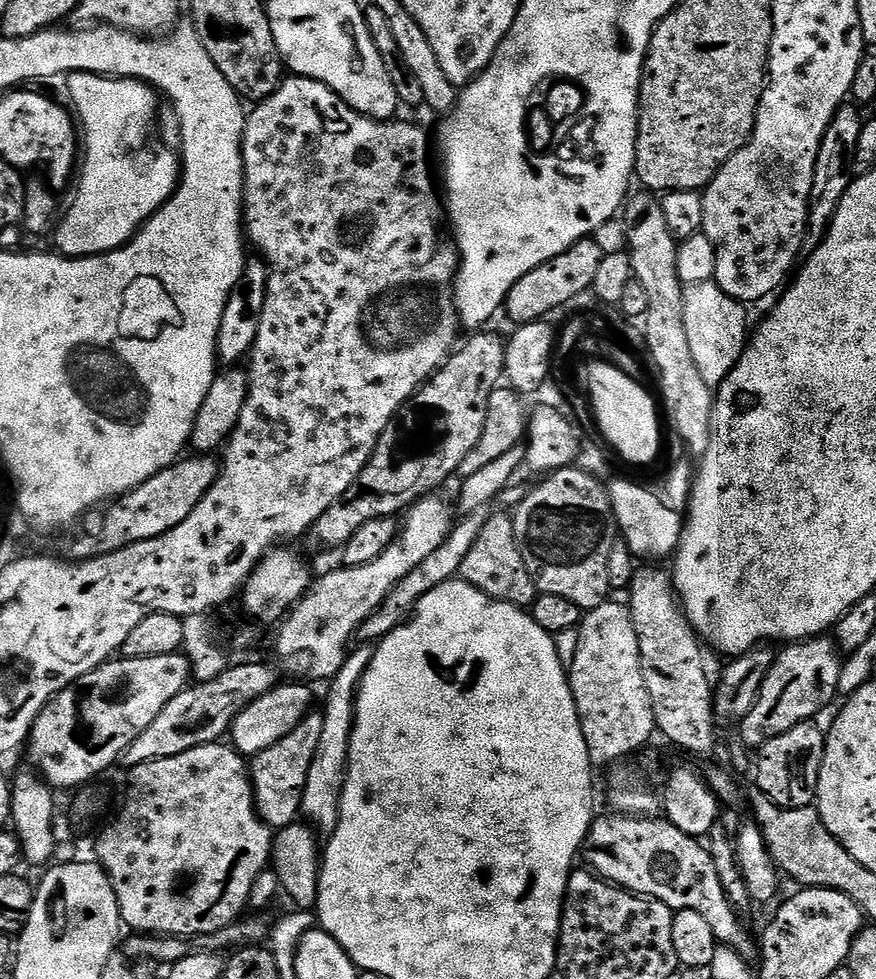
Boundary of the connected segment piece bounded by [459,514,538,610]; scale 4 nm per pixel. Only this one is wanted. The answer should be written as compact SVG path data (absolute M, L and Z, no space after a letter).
M493 514L486 522L486 526L482 526L478 542L474 542L470 554L466 554L466 562L462 562L459 579L482 590L490 598L512 604L516 608L531 609L538 595L536 583L532 581L532 575L526 566L526 558L522 558L511 515Z

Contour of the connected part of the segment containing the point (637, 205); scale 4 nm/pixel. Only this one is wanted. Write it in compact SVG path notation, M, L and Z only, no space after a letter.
M652 194L644 195L648 196L633 195L622 209L628 239L626 248L632 258L632 275L640 283L642 290L646 290L646 298L650 301L648 312L642 318L644 340L648 343L648 352L652 355L657 370L660 371L658 396L662 401L667 423L668 420L672 423L673 430L684 439L684 444L690 451L700 454L708 443L714 392L706 386L706 382L702 382L702 374L698 374L694 354L690 354L684 321L685 285L678 278L678 242L666 226L659 199Z

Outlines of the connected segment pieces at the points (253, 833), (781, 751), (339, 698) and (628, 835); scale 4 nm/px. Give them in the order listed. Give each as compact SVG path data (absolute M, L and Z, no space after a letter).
M224 742L194 746L194 750L186 750L186 754L174 754L174 758L158 758L154 762L139 764L131 769L128 775L128 793L124 796L124 805L116 812L112 824L108 824L100 832L100 841L96 844L96 856L101 868L112 879L114 894L118 898L120 919L125 925L132 927L136 934L150 936L179 936L181 938L203 938L223 928L237 923L249 911L248 899L258 874L269 867L272 859L273 829L264 823L264 819L256 812L256 799L252 793L252 777L245 757L235 748Z
M816 722L807 724L799 724L790 730L786 730L786 734L778 734L778 738L770 738L770 742L766 742L758 750L757 758L754 760L754 768L756 764L756 785L759 791L767 794L778 806L783 808L811 808L816 803L816 791L818 790L818 774L822 766L822 758L824 757L824 738L826 732L822 727L819 728Z
M353 647L349 651L342 670L338 670L336 677L327 685L328 697L324 700L324 708L322 707L322 738L318 738L318 750L314 750L314 762L310 762L310 774L306 774L302 816L320 834L332 833L340 821L340 803L348 777L352 727L356 721L356 693L360 691L360 679L366 674L373 653L371 647L359 647Z
M644 814L597 815L584 840L582 860L595 876L624 888L636 896L649 896L666 902L676 912L689 908L702 914L710 922L717 941L725 948L733 948L743 958L755 957L758 944L744 929L738 913L728 901L728 892L720 881L716 860L703 848L701 841L690 834L682 834L678 826L663 818L649 818Z

